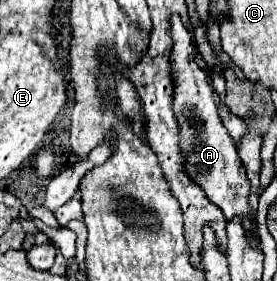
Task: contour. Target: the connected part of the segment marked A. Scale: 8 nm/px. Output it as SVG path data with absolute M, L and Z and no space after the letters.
M180 17L172 19L172 37L174 37L174 49L172 49L172 79L174 79L174 115L180 123L180 147L186 155L186 169L192 181L196 181L206 197L216 203L222 211L226 221L232 221L234 217L242 217L242 225L246 225L246 237L250 237L250 245L256 245L260 241L258 227L254 217L250 217L250 181L246 181L246 173L242 169L242 163L238 161L236 145L230 139L228 131L224 129L216 105L212 99L210 79L212 73L220 73L218 67L210 67L210 73L204 73L196 63L194 55L198 49L190 43L188 31L182 25Z

